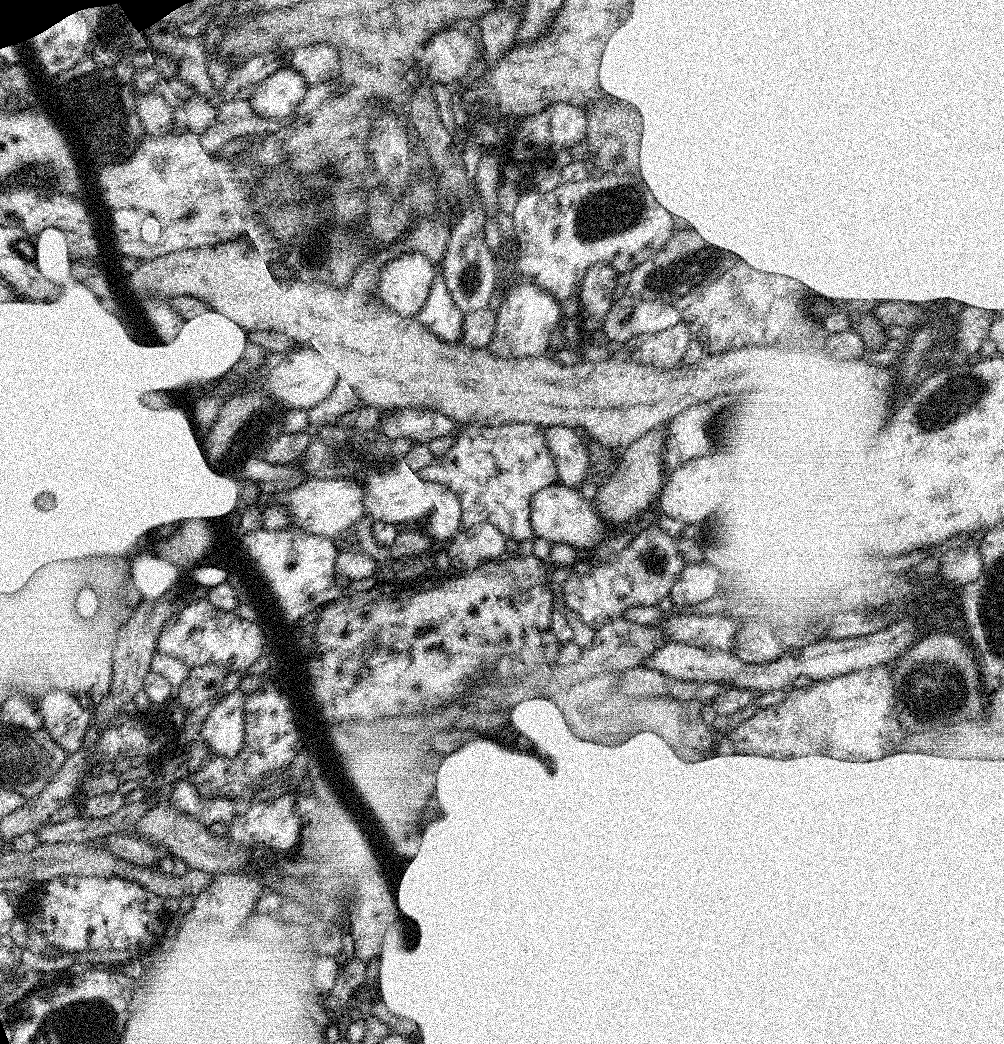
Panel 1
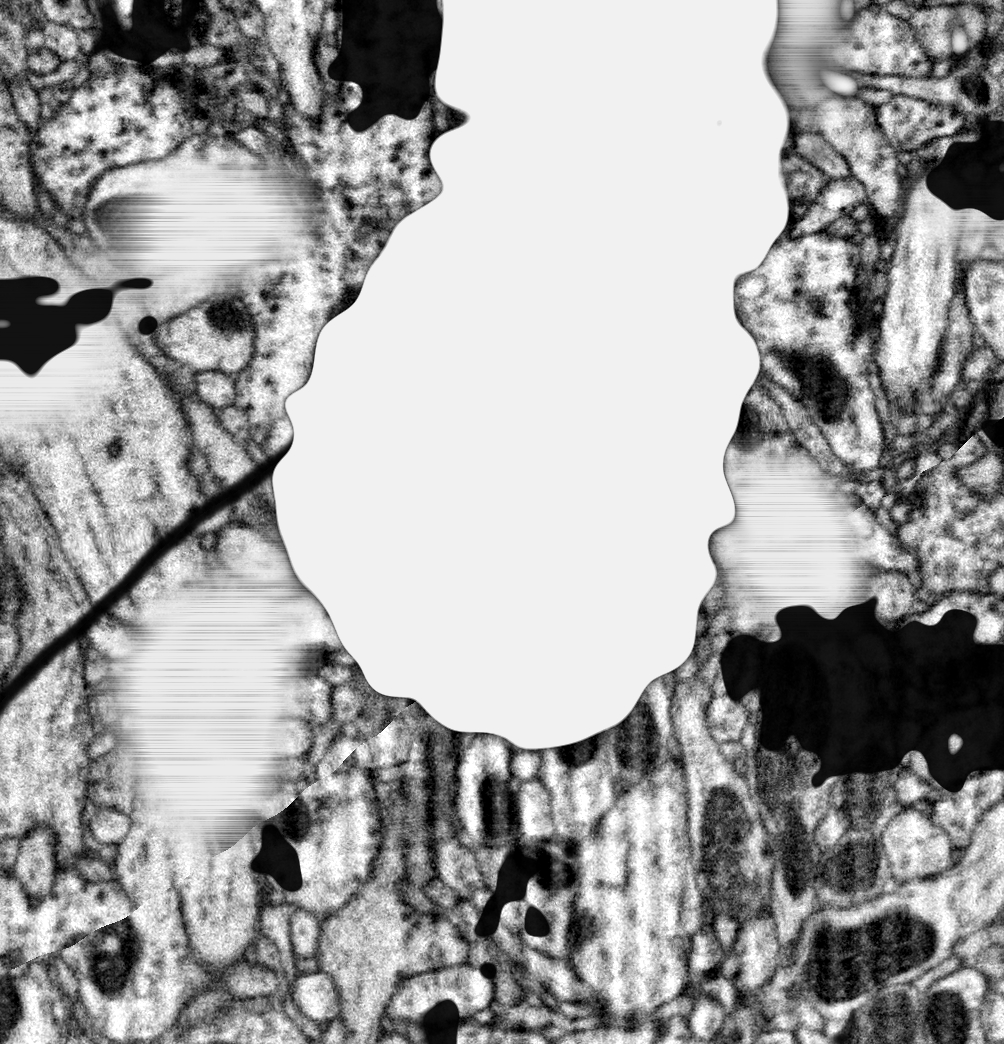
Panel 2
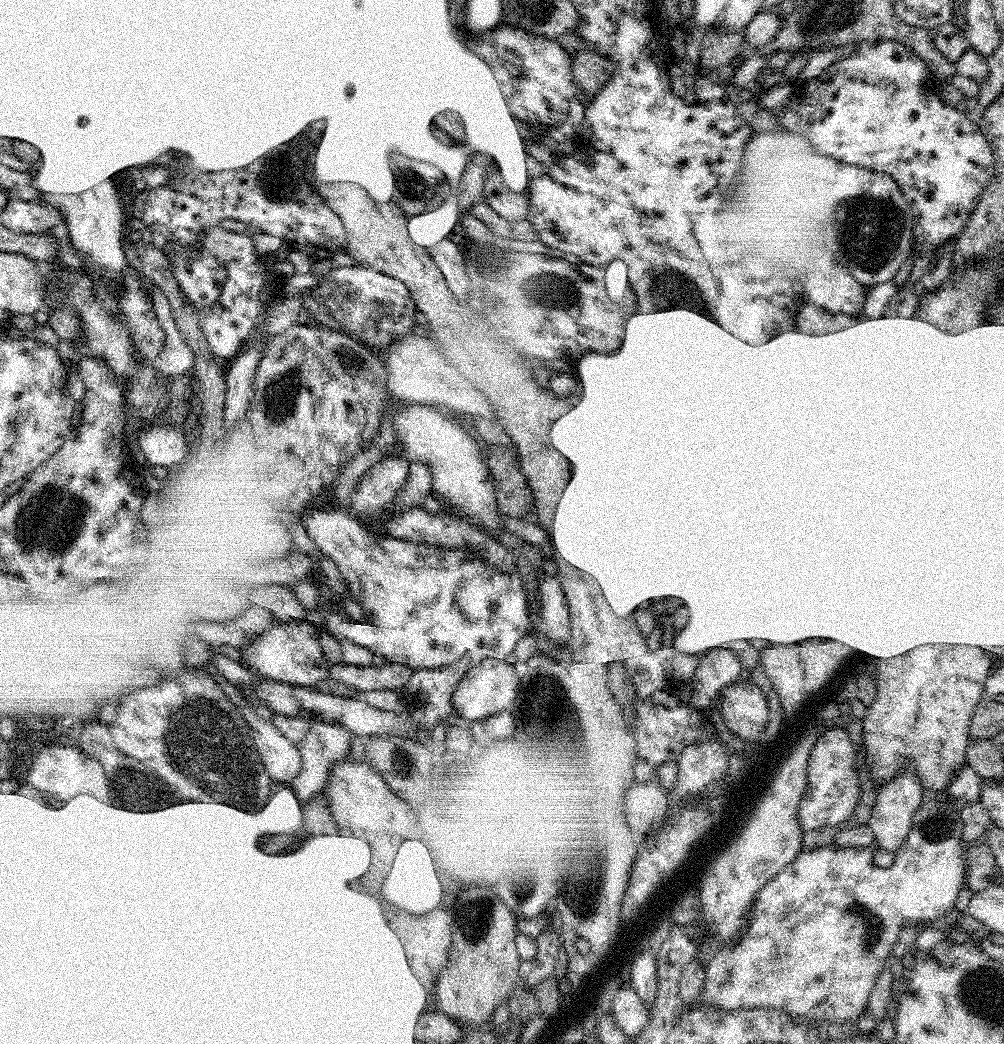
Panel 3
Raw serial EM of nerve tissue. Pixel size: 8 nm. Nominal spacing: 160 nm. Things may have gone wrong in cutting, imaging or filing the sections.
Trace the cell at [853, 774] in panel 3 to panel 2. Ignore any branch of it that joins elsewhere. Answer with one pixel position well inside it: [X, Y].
[111, 827]

